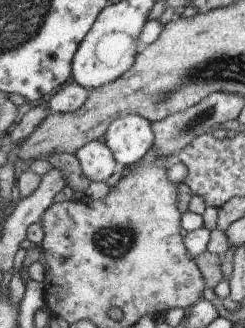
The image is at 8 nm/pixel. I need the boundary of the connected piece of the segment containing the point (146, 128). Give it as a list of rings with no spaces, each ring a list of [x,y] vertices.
[[[141,115],[113,119],[104,134],[104,143],[121,167],[136,163],[152,146],[150,122]]]

